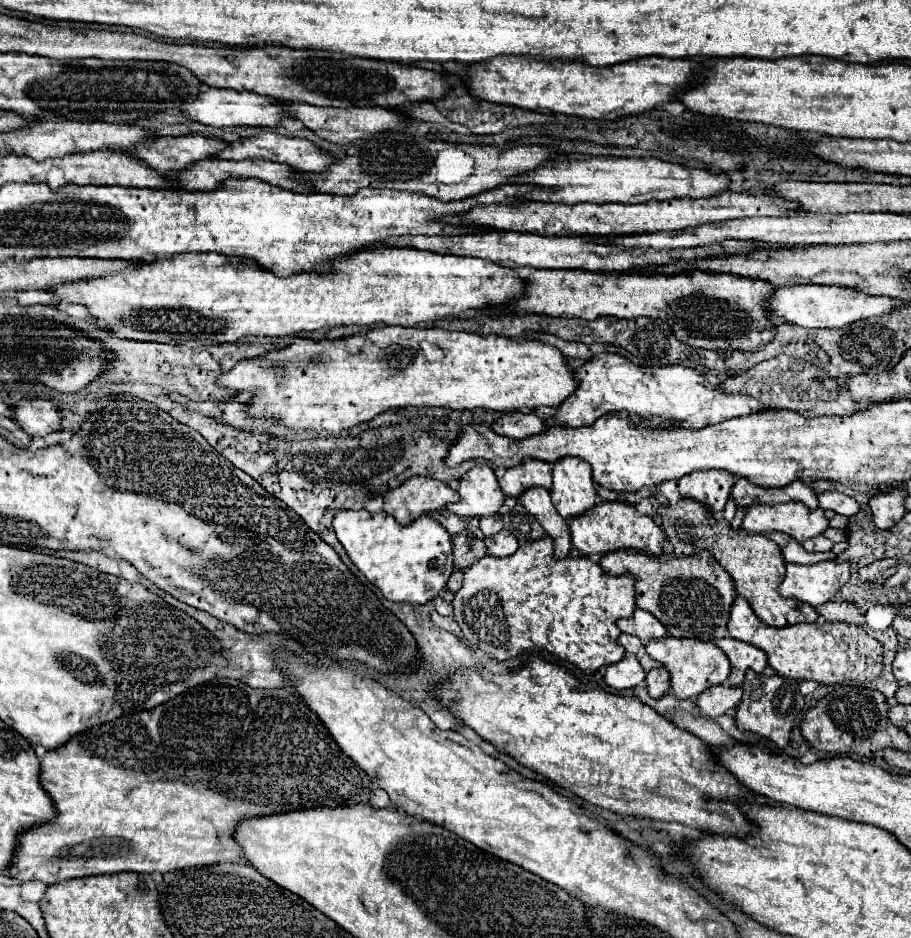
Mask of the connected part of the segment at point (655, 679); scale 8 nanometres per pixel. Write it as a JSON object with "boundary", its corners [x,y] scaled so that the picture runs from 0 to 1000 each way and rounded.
{"boundary":[[[721,711],[721,713],[717,713],[715,717],[710,717],[708,730],[710,730],[710,737],[712,737],[712,741],[715,741],[717,745],[728,743],[728,741],[737,735],[734,715],[732,715],[730,711]]]}

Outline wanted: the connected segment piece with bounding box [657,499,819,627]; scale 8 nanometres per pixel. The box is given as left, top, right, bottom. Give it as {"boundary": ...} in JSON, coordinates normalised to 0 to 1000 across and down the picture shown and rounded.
{"boundary":[[[745,532],[741,541],[734,536],[726,538],[721,543],[721,551],[726,551],[728,566],[734,579],[739,579],[739,590],[743,594],[756,594],[769,585],[778,585],[787,600],[802,613],[809,634],[822,641],[829,656],[838,664],[846,668],[862,668],[873,664],[895,664],[899,660],[899,654],[888,643],[859,639],[855,634],[853,626],[859,619],[862,596],[855,583],[844,572],[833,568],[816,568],[816,564],[805,566],[798,553],[780,549],[780,545],[776,545],[772,536],[763,536],[763,532]]]}

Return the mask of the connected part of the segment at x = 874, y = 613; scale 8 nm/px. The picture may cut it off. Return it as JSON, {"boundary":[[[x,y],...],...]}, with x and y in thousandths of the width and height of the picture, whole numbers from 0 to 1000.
{"boundary":[[[960,645],[952,651],[952,664],[958,671],[974,671],[982,660],[982,647],[980,645]]]}

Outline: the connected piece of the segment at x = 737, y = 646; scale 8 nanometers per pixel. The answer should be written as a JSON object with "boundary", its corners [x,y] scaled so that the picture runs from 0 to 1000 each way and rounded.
{"boundary":[[[802,679],[787,681],[785,686],[796,694],[796,698],[802,705],[802,720],[798,724],[802,732],[811,732],[816,728],[820,713],[827,713],[829,717],[838,717],[838,713],[842,711],[842,698],[829,688],[820,688]]]}

